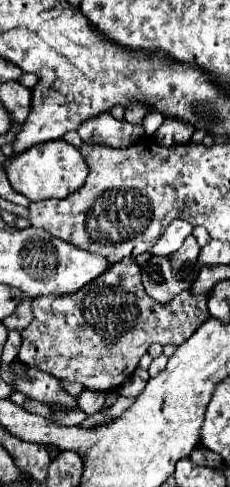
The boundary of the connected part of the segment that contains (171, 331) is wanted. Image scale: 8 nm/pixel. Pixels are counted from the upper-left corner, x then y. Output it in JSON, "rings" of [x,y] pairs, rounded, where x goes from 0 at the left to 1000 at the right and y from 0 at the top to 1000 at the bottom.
{"rings":[[[539,530],[322,604],[148,612],[148,657],[96,678],[87,743],[165,752],[243,776],[348,784],[383,801],[478,805],[565,776],[661,702],[774,710],[809,702],[835,678],[896,661],[904,612],[887,612],[887,604],[800,595],[800,604],[774,604],[748,620],[696,624],[643,612],[609,567],[583,595],[548,595],[557,587],[539,587],[530,575],[583,554],[600,554],[591,534]]]}

